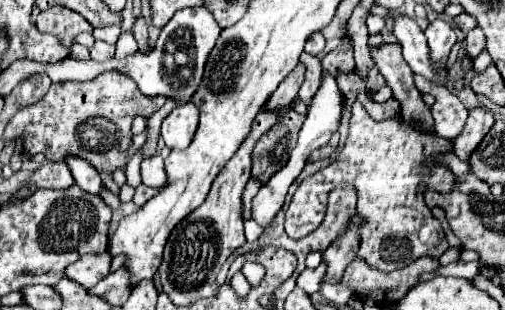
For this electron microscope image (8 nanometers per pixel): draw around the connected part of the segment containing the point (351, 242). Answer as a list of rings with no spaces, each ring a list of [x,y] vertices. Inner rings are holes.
[[[359,214],[351,216],[351,222],[347,230],[331,242],[331,246],[323,252],[323,260],[327,262],[327,274],[325,282],[337,284],[343,270],[357,258],[359,252],[359,230],[363,228],[363,218]]]

